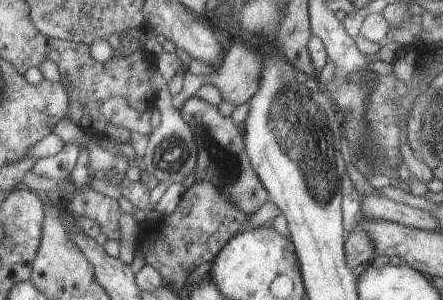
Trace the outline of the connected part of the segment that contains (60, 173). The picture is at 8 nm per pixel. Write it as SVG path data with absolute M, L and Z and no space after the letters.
M77 142L65 143L59 154L35 161L32 171L36 175L53 180L69 179L80 153Z

